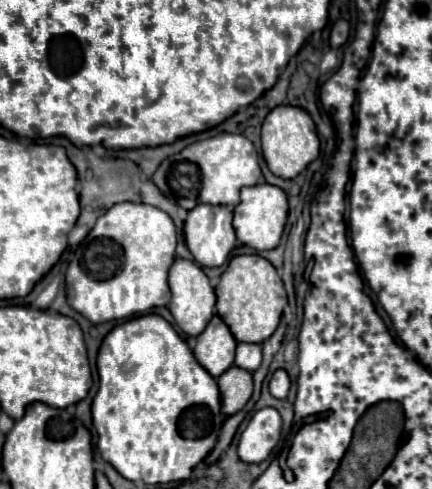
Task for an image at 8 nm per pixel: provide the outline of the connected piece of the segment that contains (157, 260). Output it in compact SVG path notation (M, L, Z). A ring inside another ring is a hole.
M114 204L98 218L88 236L92 236L90 240L94 242L82 252L82 260L72 261L65 273L66 300L76 312L92 324L100 324L130 320L170 302L168 271L174 262L177 232L166 212L148 204ZM96 240L100 242L100 266Z

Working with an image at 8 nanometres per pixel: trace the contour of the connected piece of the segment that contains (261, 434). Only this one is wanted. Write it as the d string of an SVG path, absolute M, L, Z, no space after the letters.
M276 408L258 410L248 422L238 442L238 456L246 464L258 464L268 458L280 438L282 418Z

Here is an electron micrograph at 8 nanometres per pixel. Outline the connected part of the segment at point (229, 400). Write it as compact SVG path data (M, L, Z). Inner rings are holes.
M228 368L220 378L218 378L218 388L222 396L222 414L232 416L234 412L242 410L244 404L252 396L252 374L244 372L242 368Z

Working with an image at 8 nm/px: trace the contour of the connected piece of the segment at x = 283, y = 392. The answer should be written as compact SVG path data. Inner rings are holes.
M276 370L270 380L270 394L274 398L286 398L288 390L290 390L290 378L288 378L286 370Z

